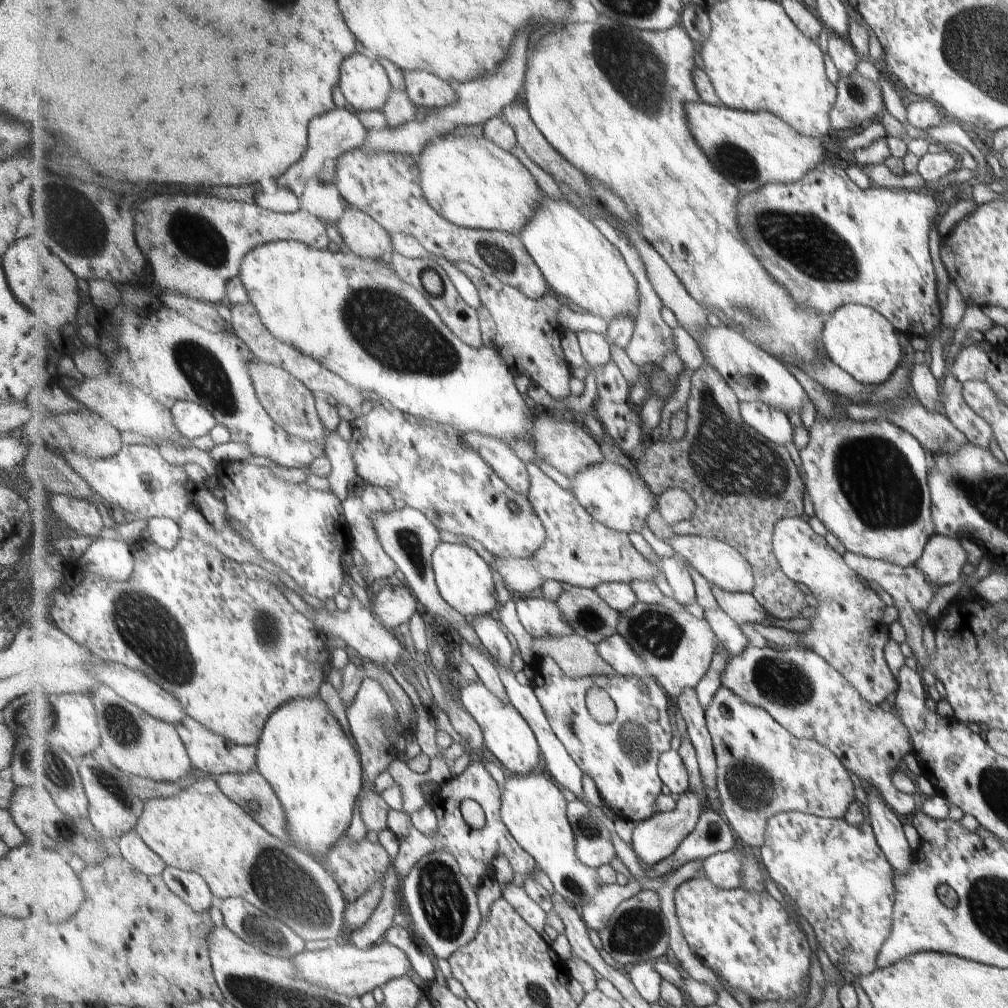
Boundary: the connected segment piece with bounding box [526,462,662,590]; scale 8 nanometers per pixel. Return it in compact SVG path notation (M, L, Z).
M536 462L526 464L530 472L531 488L528 492L533 508L537 516L540 516L541 522L546 528L546 541L537 549L537 552L528 560L532 565L540 570L546 580L551 578L559 582L567 582L574 587L585 587L596 589L603 583L630 583L635 580L652 581L653 575L657 576L662 569L657 565L650 563L631 542L630 533L625 531L616 531L606 524L599 522L571 492L561 488L553 478L549 478Z

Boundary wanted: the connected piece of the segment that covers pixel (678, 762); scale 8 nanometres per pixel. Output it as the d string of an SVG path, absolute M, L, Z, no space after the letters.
M666 750L659 758L659 778L669 789L678 796L686 793L690 788L688 768L678 751Z

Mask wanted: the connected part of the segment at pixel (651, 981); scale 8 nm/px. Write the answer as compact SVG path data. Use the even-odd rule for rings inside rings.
M653 961L635 964L627 976L647 1002L662 998L663 975Z

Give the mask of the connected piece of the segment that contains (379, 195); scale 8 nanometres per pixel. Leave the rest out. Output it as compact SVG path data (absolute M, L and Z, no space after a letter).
M365 149L346 152L336 162L335 186L341 194L341 199L350 206L357 207L372 216L383 228L391 234L406 234L415 237L418 242L431 254L452 261L460 260L473 264L482 273L492 273L509 287L519 289L532 299L541 299L550 288L540 265L533 260L528 248L523 244L519 234L514 235L505 231L488 231L487 229L470 229L460 227L437 212L425 196L420 177L420 164L413 152L401 153L389 151L386 153L370 153Z

